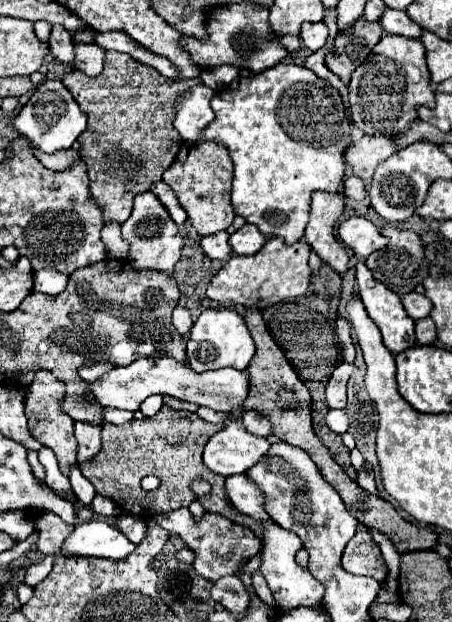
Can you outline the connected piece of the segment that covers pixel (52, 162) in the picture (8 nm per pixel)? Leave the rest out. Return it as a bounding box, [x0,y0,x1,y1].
[33,147,79,171]

